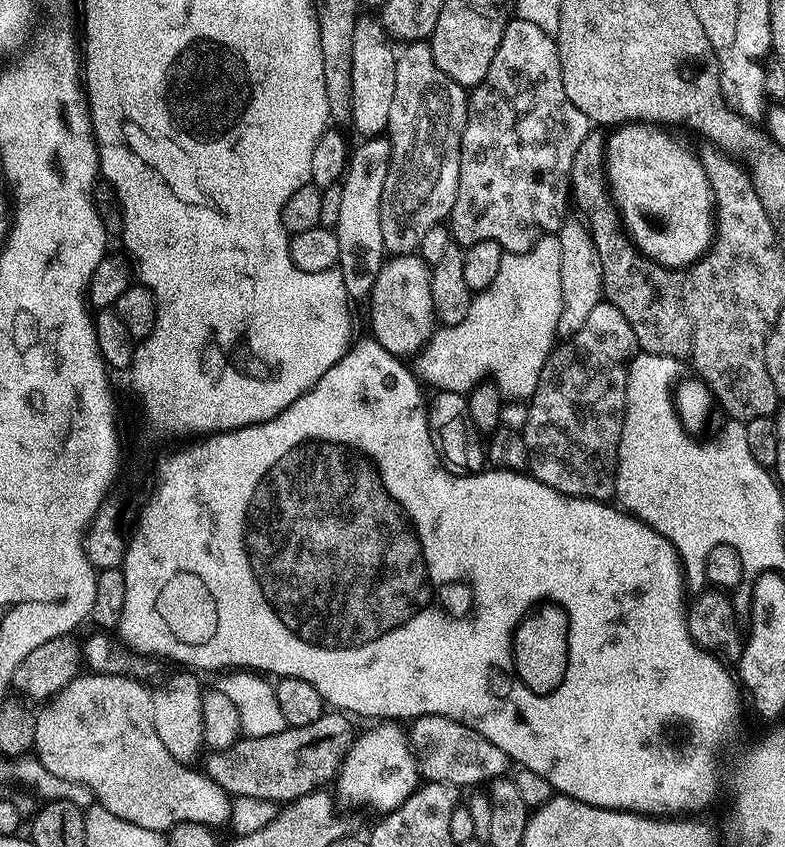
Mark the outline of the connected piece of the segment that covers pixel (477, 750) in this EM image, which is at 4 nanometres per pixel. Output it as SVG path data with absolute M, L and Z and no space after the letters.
M421 716L415 724L410 732L415 743L424 746L422 772L428 780L447 780L457 786L480 783L483 785L509 771L510 761L507 754L498 746L494 746L490 738L482 738L478 730L470 730L470 726L447 720L444 716Z

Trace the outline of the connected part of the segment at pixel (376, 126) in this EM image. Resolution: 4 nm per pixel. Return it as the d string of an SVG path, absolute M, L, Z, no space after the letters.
M361 15L354 26L354 114L351 125L360 138L380 138L387 133L390 122L390 105L394 103L394 74L397 49L392 49L390 37L379 19Z

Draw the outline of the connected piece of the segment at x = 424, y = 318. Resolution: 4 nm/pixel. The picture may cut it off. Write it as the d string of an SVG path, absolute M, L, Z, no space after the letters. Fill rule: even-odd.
M396 254L385 259L370 293L368 316L372 319L372 332L376 343L390 354L401 358L411 357L427 343L434 330L434 313L430 278L432 269L419 254ZM372 300L372 301L371 301ZM412 352L412 353L411 353Z

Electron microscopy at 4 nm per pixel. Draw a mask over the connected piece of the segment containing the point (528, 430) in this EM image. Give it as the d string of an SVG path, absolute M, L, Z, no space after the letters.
M609 302L594 306L582 328L553 347L548 361L542 366L532 399L527 401L528 417L522 425L530 457L530 472L538 482L564 496L582 496L601 502L607 501L615 493L616 459L624 425L624 406L628 402L628 361L637 351L634 330L630 330L626 314Z

